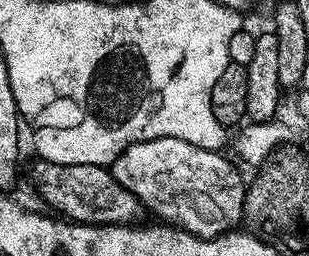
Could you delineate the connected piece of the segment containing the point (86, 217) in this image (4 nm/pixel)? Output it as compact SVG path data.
M35 160L31 166L35 190L51 206L56 206L64 219L96 226L126 226L141 213L137 196L111 175L110 169L93 164L53 164Z

